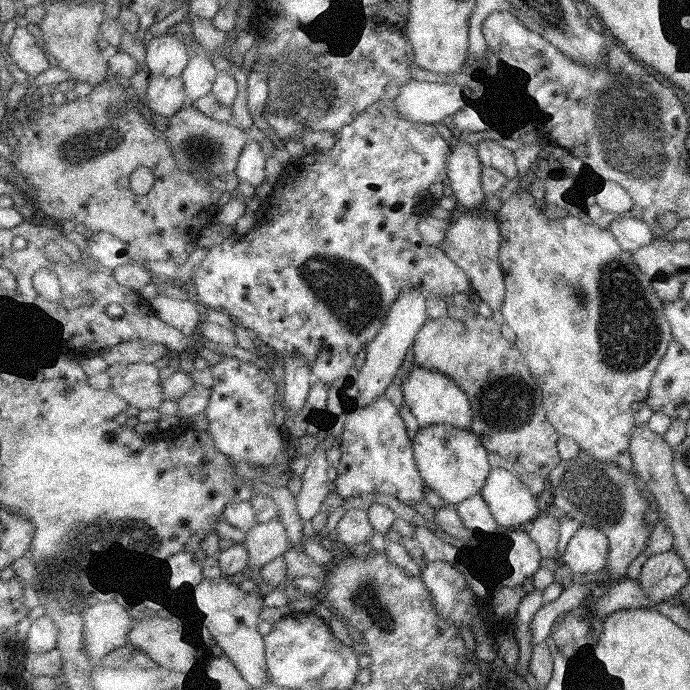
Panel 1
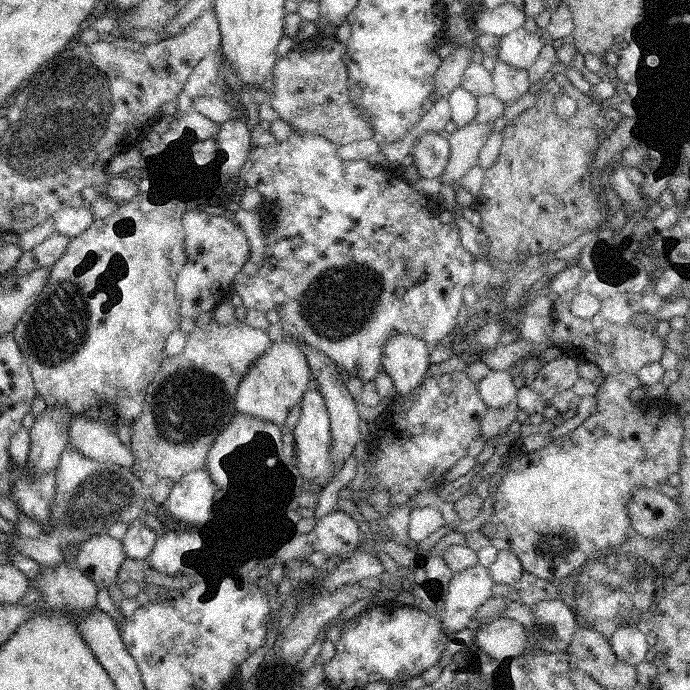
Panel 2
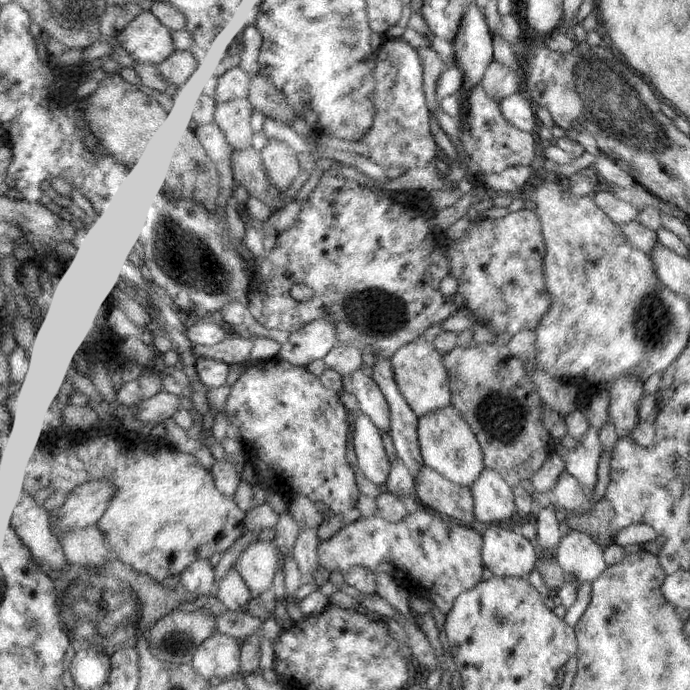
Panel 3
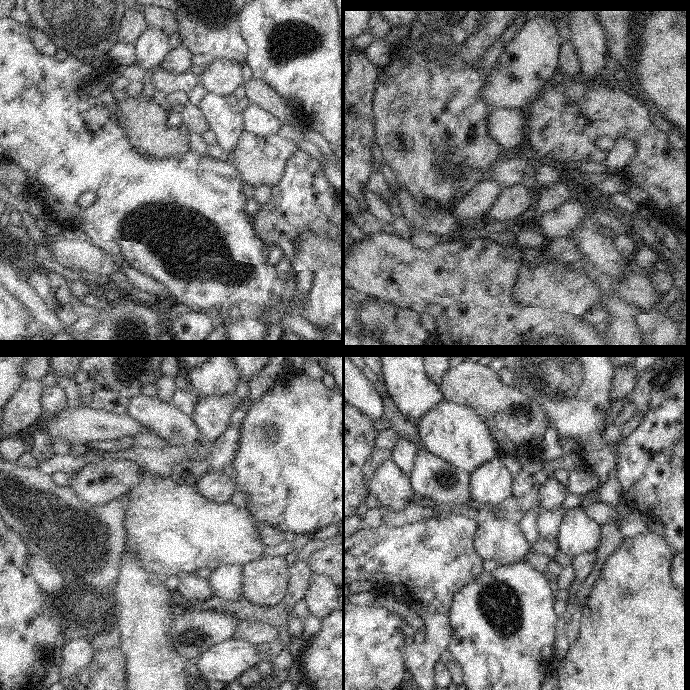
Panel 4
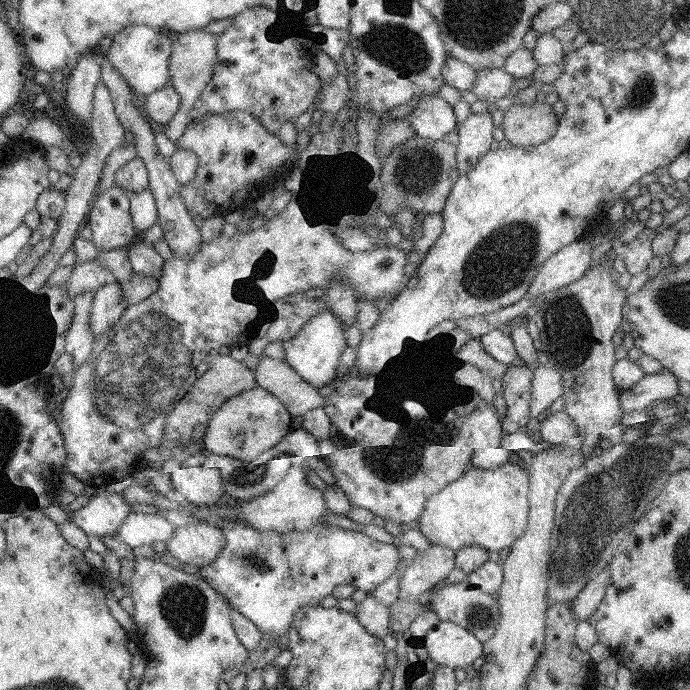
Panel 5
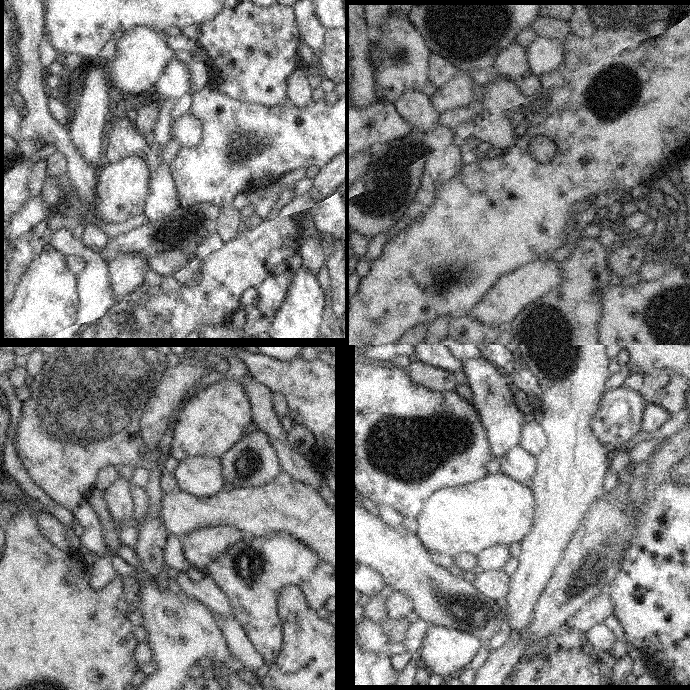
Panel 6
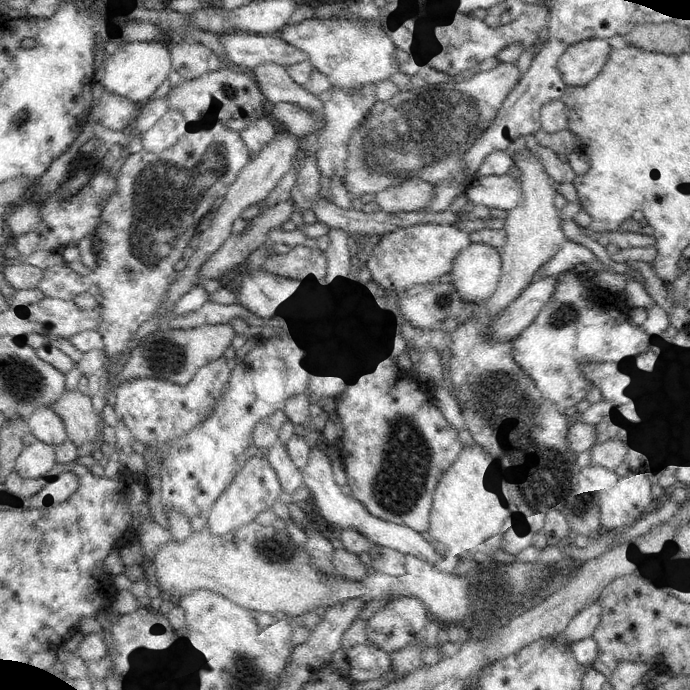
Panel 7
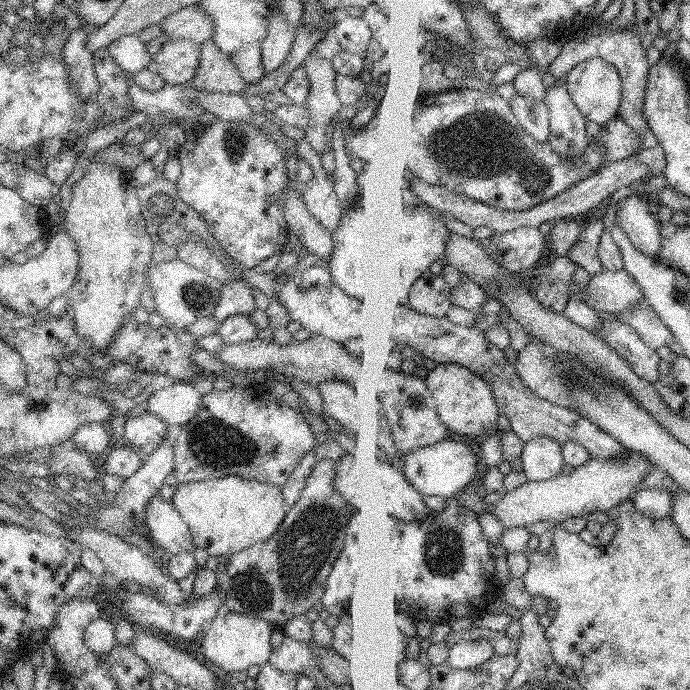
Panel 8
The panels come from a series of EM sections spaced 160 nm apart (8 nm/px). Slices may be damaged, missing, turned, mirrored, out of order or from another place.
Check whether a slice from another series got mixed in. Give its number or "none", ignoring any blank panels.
none

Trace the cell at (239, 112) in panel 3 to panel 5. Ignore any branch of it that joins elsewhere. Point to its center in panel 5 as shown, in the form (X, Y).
(474, 135)

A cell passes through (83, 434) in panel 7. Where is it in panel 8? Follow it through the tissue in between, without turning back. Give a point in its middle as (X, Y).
(219, 74)

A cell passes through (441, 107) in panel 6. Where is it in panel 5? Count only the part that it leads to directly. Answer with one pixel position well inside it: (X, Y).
(489, 84)

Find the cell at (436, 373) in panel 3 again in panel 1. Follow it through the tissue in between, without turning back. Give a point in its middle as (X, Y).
(432, 399)

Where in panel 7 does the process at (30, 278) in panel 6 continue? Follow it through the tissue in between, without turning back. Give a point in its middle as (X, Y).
(351, 53)

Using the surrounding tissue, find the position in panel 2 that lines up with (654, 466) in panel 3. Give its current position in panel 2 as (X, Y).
(20, 451)

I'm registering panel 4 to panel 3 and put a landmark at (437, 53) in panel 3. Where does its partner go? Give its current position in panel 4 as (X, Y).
(398, 60)

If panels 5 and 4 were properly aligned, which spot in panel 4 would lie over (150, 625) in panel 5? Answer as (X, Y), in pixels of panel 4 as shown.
(535, 631)

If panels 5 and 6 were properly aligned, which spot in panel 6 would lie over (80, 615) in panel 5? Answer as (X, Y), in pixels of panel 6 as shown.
(73, 624)

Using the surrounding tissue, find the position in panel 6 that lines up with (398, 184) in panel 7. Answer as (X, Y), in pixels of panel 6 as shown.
(145, 381)

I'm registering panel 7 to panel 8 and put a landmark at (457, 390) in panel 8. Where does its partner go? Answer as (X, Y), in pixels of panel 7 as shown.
(396, 257)

